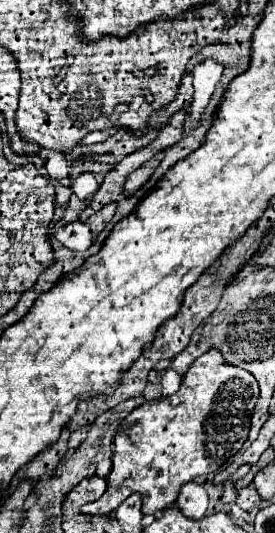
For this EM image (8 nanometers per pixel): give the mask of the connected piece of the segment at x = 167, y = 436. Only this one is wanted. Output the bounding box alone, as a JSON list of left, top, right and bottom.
[82,350,258,516]

